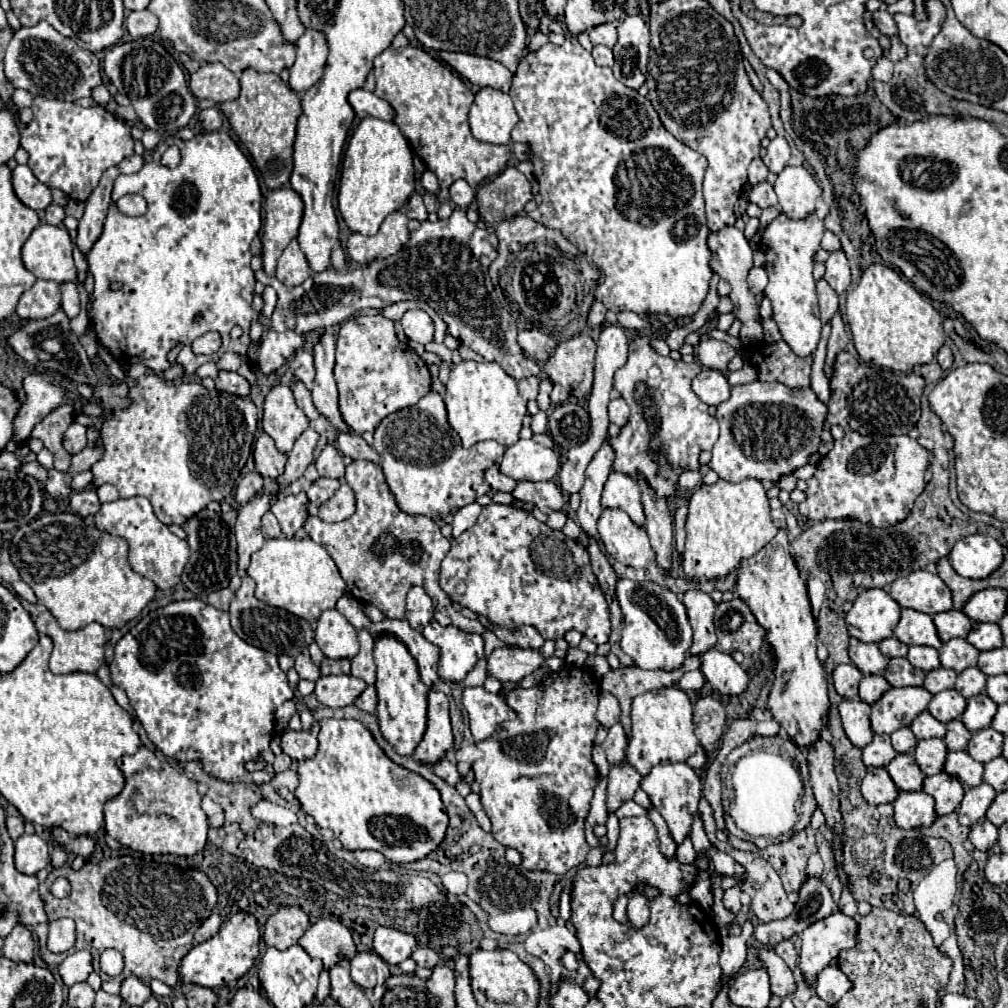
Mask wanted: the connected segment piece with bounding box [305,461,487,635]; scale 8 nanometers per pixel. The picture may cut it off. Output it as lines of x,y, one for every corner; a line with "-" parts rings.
353,461
347,467
345,477
357,495
355,513
341,523
325,523
319,517
309,517
305,523
305,531
315,543
327,549
327,553
339,567
343,581
347,583
347,591
357,601
375,605
389,619
405,619
405,595
409,587
421,585
433,599
439,625
453,625
465,633
483,635
487,631
485,625
455,611
453,601
439,585
439,567
449,553
449,539
441,535
439,525
429,517
411,517
403,513
397,507
393,493
387,487
385,475
377,463

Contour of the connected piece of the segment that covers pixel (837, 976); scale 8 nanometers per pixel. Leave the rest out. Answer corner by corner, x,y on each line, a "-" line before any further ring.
829,965
827,969
823,969
823,973
819,973
815,991
825,1003
835,1005
847,993
849,987
851,987
851,981
847,979
847,975
839,967

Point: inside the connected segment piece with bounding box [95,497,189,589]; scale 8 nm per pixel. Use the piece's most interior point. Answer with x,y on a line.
154,552

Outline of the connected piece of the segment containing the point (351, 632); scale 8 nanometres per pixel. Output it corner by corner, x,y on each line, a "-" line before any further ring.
337,609
323,611
317,621
315,641
329,659
353,659
359,653
357,629

